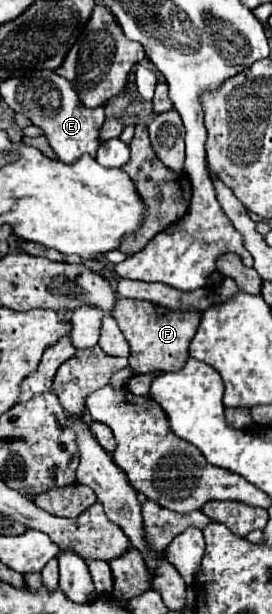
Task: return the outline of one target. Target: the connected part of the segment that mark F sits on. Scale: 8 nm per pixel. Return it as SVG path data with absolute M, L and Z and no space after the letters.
M118 294L118 302L112 310L112 316L118 320L118 326L132 346L128 366L136 374L144 372L176 372L182 370L188 360L188 346L198 330L202 320L200 310L170 310L146 300L130 300Z

